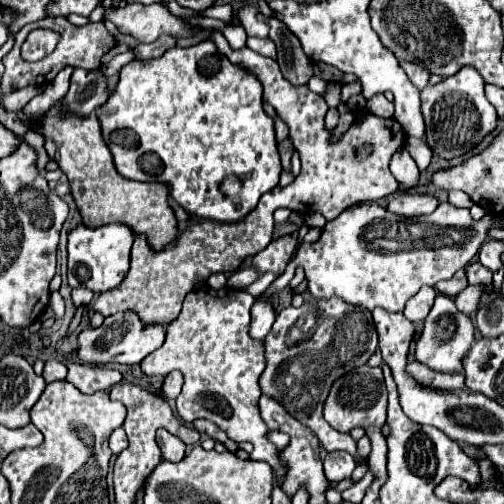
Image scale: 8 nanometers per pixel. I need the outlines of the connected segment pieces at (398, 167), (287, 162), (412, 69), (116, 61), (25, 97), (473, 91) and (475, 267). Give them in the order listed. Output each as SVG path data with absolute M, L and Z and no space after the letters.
M401 147L401 151L397 151L391 157L391 173L407 189L417 185L419 169L417 169L417 163L411 159L411 155L409 155L409 151L405 147Z
M285 139L283 143L279 143L279 153L281 153L281 163L283 163L283 169L291 173L291 155L293 155L293 143L289 139Z
M409 63L407 75L409 75L411 83L413 83L417 89L423 89L423 87L429 83L429 77L431 77L431 73L429 73L427 69L423 69L423 67L415 65L415 63Z
M129 50L116 55L109 63L102 67L103 73L108 77L119 76L121 69L135 58L134 53Z
M37 85L23 87L23 89L19 89L19 91L13 91L11 95L5 95L3 105L5 105L9 111L21 111L37 93L41 93L41 87L37 87Z
M463 67L457 75L429 85L421 91L421 107L425 117L425 141L441 159L455 159L477 147L495 127L497 111L485 97L485 81L473 67Z
M471 263L467 265L465 273L469 285L479 285L485 293L493 293L493 273L487 271L487 267L483 267L481 263Z

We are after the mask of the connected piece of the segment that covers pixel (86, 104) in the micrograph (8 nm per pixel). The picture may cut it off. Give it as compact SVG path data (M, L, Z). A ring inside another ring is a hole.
M75 69L71 87L65 95L65 107L77 115L91 115L95 107L101 107L109 99L107 77L101 73Z

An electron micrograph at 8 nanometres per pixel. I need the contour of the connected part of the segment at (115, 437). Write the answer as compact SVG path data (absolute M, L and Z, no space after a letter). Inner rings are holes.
M121 427L113 431L113 435L111 435L111 439L109 439L109 447L111 447L111 451L113 451L115 455L119 455L123 449L129 447L129 443L127 443L127 435L125 435L125 431L123 431Z

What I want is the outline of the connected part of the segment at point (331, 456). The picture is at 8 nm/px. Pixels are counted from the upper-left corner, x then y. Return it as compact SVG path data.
M345 451L327 453L327 457L325 457L325 477L329 479L329 483L339 483L341 479L351 477L353 469L355 469L355 461L349 453L345 453Z

